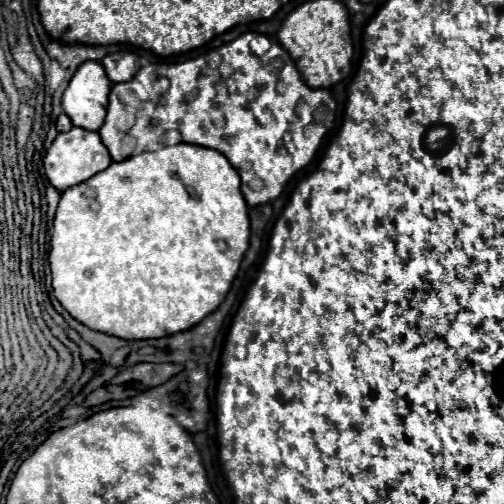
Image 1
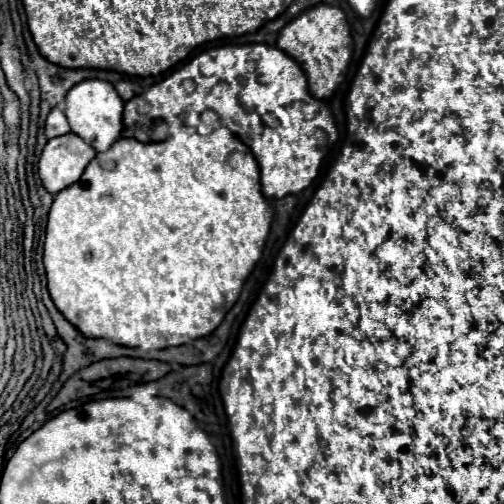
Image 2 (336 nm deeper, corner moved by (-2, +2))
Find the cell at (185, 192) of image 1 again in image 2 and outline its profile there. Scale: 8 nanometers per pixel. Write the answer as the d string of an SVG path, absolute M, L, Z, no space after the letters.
M182 127L178 133L162 143L140 143L136 139L118 139L106 153L98 153L86 167L78 183L62 189L54 195L54 203L48 213L46 241L44 241L44 267L48 277L48 291L58 311L86 337L108 339L124 347L152 347L166 349L172 345L184 345L190 339L210 335L224 319L224 315L236 303L244 279L254 269L262 255L268 231L272 223L272 207L260 189L260 171L250 149L240 143L226 127L214 129L202 137L192 127Z

